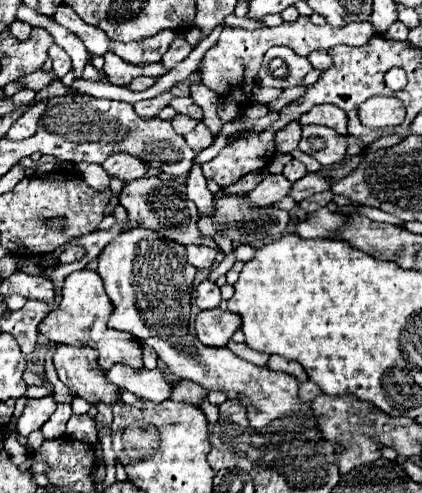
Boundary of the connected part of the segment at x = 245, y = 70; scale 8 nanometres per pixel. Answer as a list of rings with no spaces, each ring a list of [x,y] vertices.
[[[299,16],[295,22],[283,22],[281,26],[275,26],[275,28],[247,30],[247,28],[225,26],[217,44],[213,48],[209,48],[201,60],[201,80],[207,88],[211,88],[221,98],[233,100],[239,108],[245,108],[247,104],[253,102],[253,88],[257,86],[257,82],[255,82],[257,72],[261,68],[263,54],[271,46],[287,46],[299,56],[308,57],[317,48],[329,50],[329,48],[339,46],[339,44],[363,46],[373,34],[377,34],[377,30],[367,22],[345,24],[343,28],[331,28],[329,24],[315,26],[307,16]]]

